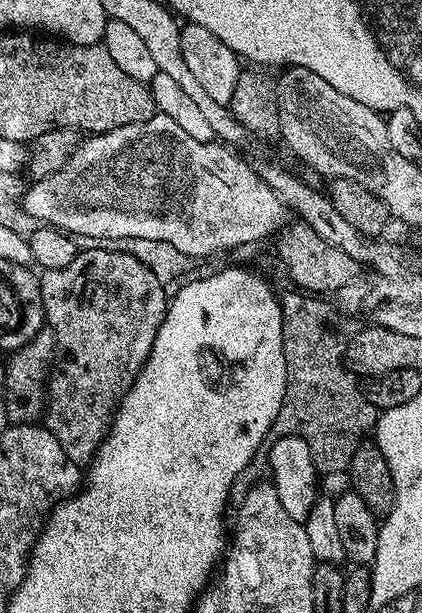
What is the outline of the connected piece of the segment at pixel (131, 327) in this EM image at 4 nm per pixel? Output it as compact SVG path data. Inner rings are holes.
M102 249L78 250L69 265L61 269L47 268L40 272L40 276L45 322L53 330L59 352L59 362L47 384L43 425L53 434L55 441L63 445L63 453L67 453L71 461L88 465L97 456L101 442L109 432L117 406L149 359L159 325L165 320L167 287L134 256Z

